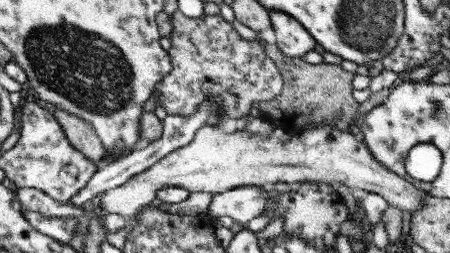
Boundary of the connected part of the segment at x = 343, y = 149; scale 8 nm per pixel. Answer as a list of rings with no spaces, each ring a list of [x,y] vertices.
[[[203,125],[198,128],[189,144],[173,150],[147,168],[143,173],[135,174],[128,178],[128,182],[121,184],[118,188],[107,190],[102,194],[99,209],[102,213],[120,214],[127,217],[136,214],[141,208],[149,206],[149,202],[154,199],[155,192],[167,186],[177,186],[191,192],[206,192],[211,195],[220,194],[240,187],[263,188],[272,186],[274,183],[301,183],[301,182],[325,182],[333,186],[343,184],[349,189],[359,189],[381,196],[385,203],[393,208],[405,210],[405,212],[415,212],[424,203],[426,193],[416,188],[416,183],[396,176],[380,166],[371,157],[369,150],[363,140],[355,140],[353,134],[342,131],[331,125],[318,126],[315,128],[301,129],[301,131],[290,135],[285,141],[280,143],[275,138],[264,136],[249,131],[236,130],[234,132],[223,132],[216,126]]]

